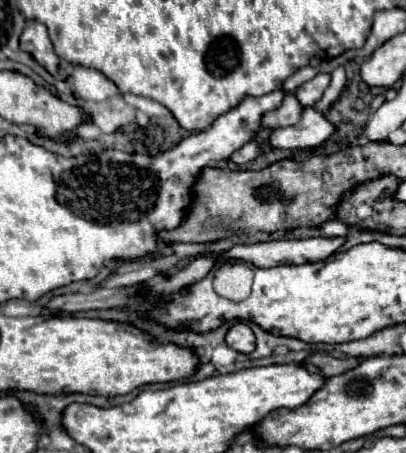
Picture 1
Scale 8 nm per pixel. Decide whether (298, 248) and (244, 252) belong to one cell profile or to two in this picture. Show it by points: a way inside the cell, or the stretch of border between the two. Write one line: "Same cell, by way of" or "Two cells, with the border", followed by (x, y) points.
Same cell, by way of (271, 248)

